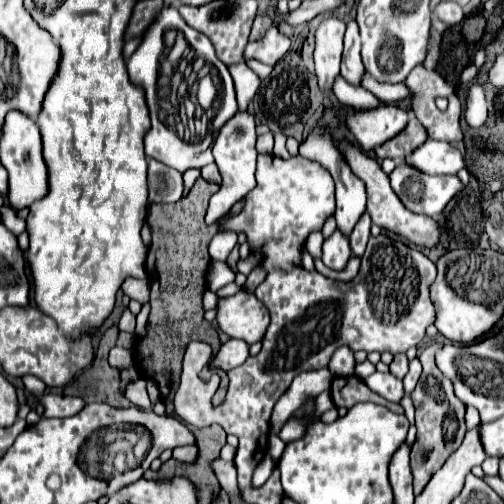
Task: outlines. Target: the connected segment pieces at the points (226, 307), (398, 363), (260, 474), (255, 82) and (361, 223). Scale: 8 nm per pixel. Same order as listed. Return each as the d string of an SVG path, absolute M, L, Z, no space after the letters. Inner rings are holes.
M240 290L234 296L220 298L216 306L216 324L220 332L246 344L260 342L268 328L270 314L252 292Z
M396 354L392 364L390 364L390 372L396 376L396 378L404 378L406 372L408 372L408 358L406 354Z
M264 456L264 460L262 460L262 462L256 466L256 470L254 470L252 486L262 486L262 484L270 478L272 470L274 470L274 462L272 462L272 458L270 458L270 456Z
M240 62L236 66L232 64L232 66L228 66L228 70L234 78L234 86L236 86L236 94L238 94L238 106L240 106L240 110L246 110L250 100L254 98L254 94L258 90L258 86L260 86L260 78L244 62Z
M368 212L358 220L358 224L356 224L356 228L352 230L352 234L350 234L350 248L352 248L352 256L362 256L364 254L364 248L366 248L366 242L368 242L368 238L370 238L370 224L372 224L372 220L370 220L370 216L368 216Z

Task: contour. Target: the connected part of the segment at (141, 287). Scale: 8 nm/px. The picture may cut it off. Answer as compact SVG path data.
M126 278L122 284L124 294L128 294L132 300L138 300L140 304L150 302L150 286L148 280L138 280L138 278Z

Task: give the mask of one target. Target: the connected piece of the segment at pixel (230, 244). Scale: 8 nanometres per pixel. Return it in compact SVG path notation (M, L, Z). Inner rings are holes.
M224 231L215 235L208 247L212 260L225 261L237 243L235 232Z

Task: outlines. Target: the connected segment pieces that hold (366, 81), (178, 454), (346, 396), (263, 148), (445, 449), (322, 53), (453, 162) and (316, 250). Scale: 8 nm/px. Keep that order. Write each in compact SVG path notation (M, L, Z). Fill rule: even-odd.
M364 72L364 78L362 78L362 86L372 92L378 100L390 104L390 102L396 102L396 100L406 100L410 96L408 88L404 84L380 84L376 80L372 80L368 76L368 72Z
M178 446L174 448L174 458L186 464L194 464L198 460L198 446Z
M350 376L346 378L346 381L346 384L344 384L344 380L336 378L334 384L332 384L332 400L334 400L334 404L336 404L338 408L340 408L340 406L352 408L352 406L358 404L358 402L376 402L376 404L386 406L388 410L392 410L392 412L396 412L396 414L404 414L404 410L402 410L400 404L388 402L388 400L384 400L382 396L376 396L376 394L356 376Z
M272 132L258 136L256 148L259 153L271 154L273 151L273 146L274 146L274 138Z
M432 344L432 346L424 348L422 354L418 356L424 370L422 370L422 376L420 376L414 392L410 394L414 408L416 408L416 428L418 428L416 442L414 442L412 452L410 452L410 468L412 468L412 476L414 476L414 494L420 494L424 490L430 476L461 445L464 434L466 434L466 426L464 426L466 406L456 398L452 382L446 376L442 376L442 372L434 364L434 354L440 346L442 344ZM446 440L452 441L446 442Z
M326 16L316 28L316 76L320 80L322 90L332 90L334 78L340 74L340 56L342 56L342 38L346 24L336 16Z
M426 140L404 162L424 174L456 174L462 170L462 154L448 142Z
M314 232L314 234L310 234L310 238L308 238L308 242L306 242L306 248L308 248L308 252L310 252L310 256L316 260L316 258L320 258L322 256L322 234L320 232Z

